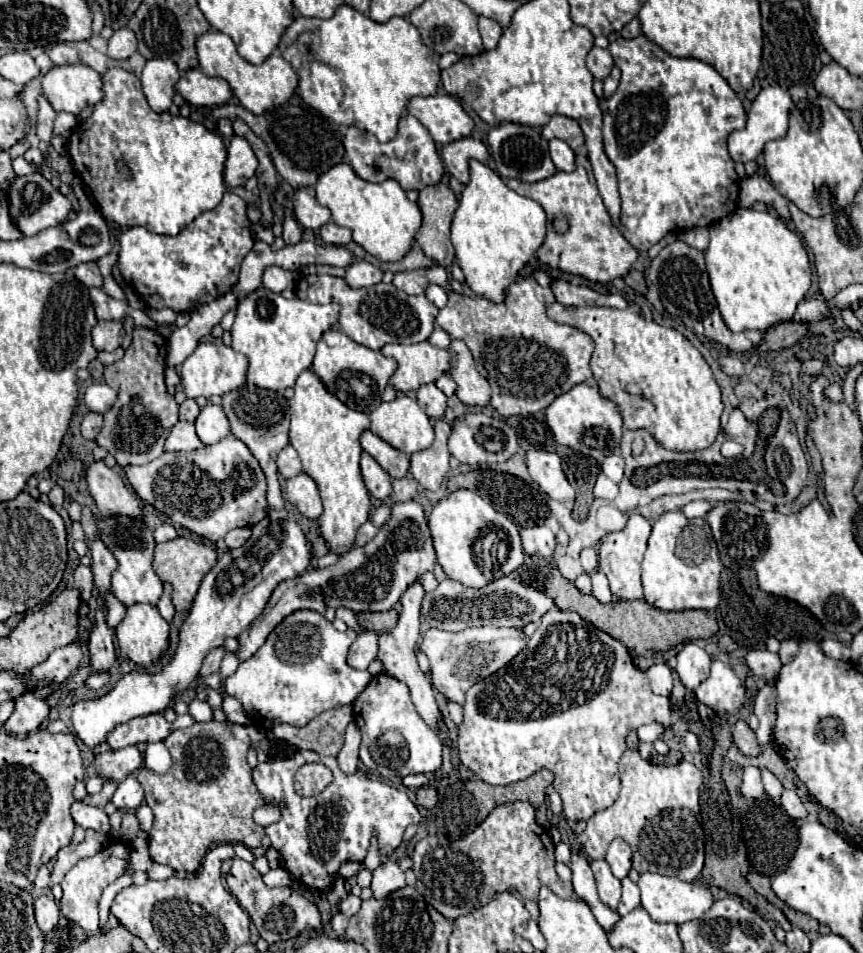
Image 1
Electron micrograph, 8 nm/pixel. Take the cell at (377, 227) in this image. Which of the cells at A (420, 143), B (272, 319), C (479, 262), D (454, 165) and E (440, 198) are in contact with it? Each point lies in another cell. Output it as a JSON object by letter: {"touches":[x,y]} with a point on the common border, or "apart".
{"A":{"touches":[372,181]},"B":"apart","C":"apart","D":"apart","E":{"touches":[420,223]}}

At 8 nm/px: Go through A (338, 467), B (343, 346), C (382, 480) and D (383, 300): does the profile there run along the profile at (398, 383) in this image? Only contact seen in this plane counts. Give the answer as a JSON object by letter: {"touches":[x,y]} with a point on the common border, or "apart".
{"A":"apart","B":{"touches":[394,360]},"C":"apart","D":{"touches":[403,343]}}

